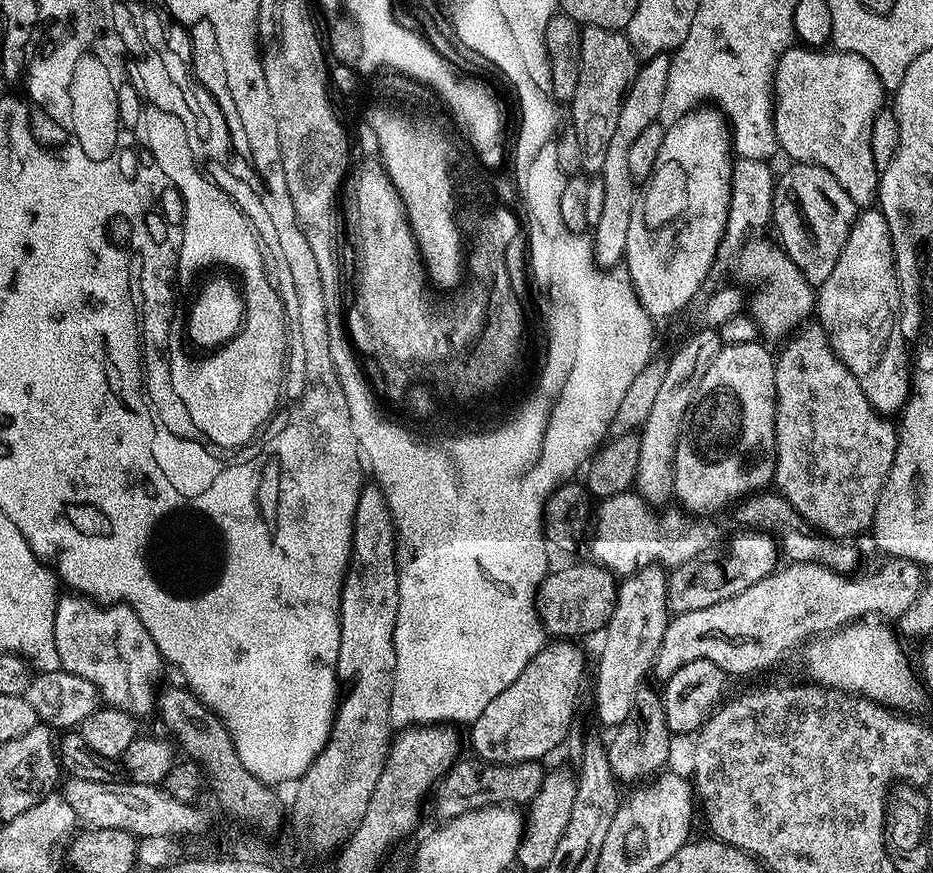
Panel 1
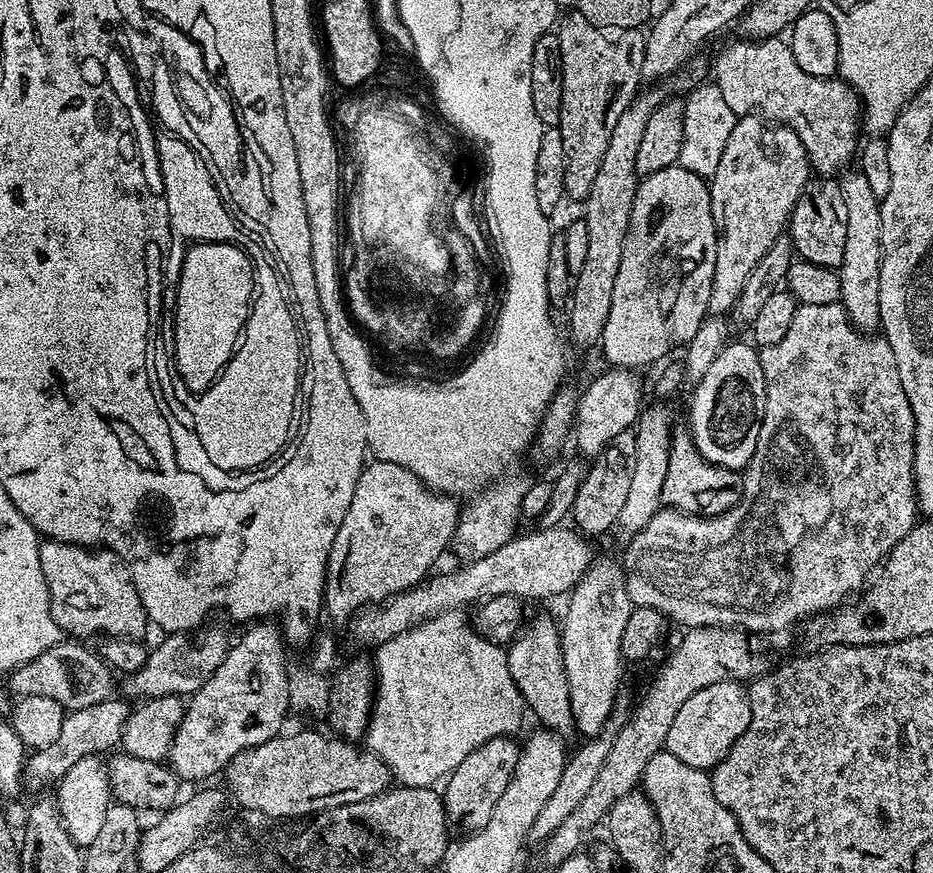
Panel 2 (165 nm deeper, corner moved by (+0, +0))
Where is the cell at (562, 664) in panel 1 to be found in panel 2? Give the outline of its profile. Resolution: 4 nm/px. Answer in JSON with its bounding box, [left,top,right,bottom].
[442,738,521,834]

